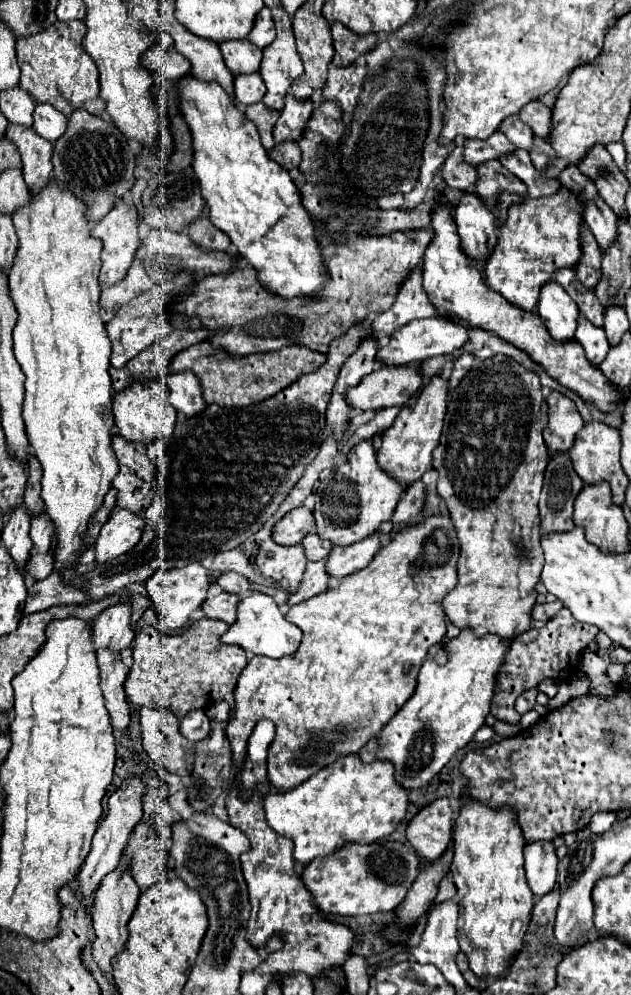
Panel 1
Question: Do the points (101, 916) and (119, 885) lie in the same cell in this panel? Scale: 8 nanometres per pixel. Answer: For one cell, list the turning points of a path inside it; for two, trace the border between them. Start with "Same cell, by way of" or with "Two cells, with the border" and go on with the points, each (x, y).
Same cell, by way of (115, 901)

